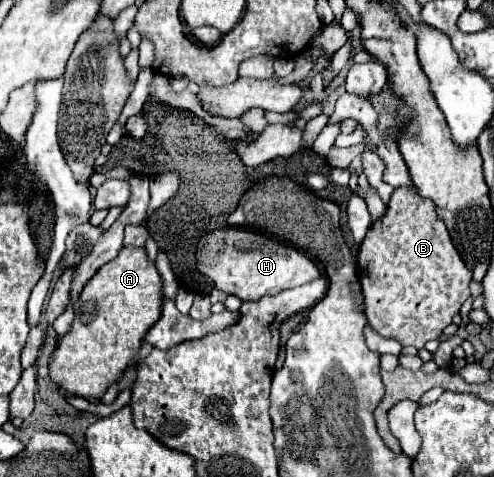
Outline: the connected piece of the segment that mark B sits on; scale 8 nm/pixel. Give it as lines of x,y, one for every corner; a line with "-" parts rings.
400,187
392,193
392,199
386,207
386,215
372,223
368,229
358,255
358,277
364,291
364,303
366,303
366,315
370,325
388,339
398,341
400,345
412,345
416,349
422,349
428,341
438,339
452,323
452,317
460,311
462,303
468,299
468,285
472,281
470,269
460,259
456,247
452,245
450,233
446,231
446,225
438,219
434,211
434,203
428,199
422,199
416,189

